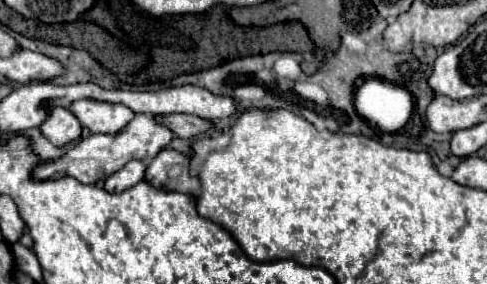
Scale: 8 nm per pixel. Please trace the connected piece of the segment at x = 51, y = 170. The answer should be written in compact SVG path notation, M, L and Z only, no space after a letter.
M136 114L120 132L90 134L88 138L80 138L76 144L72 144L60 158L40 162L32 170L32 178L34 180L58 180L64 176L72 176L82 184L100 184L110 174L124 168L130 160L142 160L148 164L160 150L164 150L170 144L172 138L174 138L172 132L168 132L168 128L156 124L152 116Z

